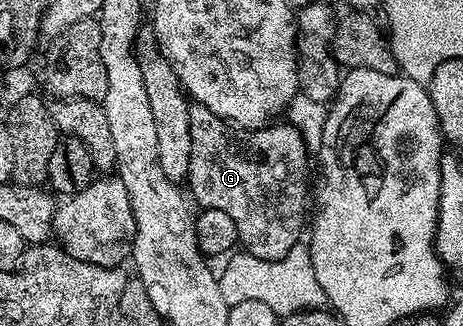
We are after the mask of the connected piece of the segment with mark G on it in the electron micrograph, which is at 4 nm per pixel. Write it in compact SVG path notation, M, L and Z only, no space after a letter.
M189 105L190 116L190 168L186 179L187 189L192 189L191 197L196 197L195 205L200 208L226 212L238 228L239 245L249 254L266 261L284 258L301 241L300 233L305 233L304 209L310 202L310 182L308 186L308 157L310 151L300 131L291 124L269 124L260 130L241 130L230 122L219 118L210 108Z

